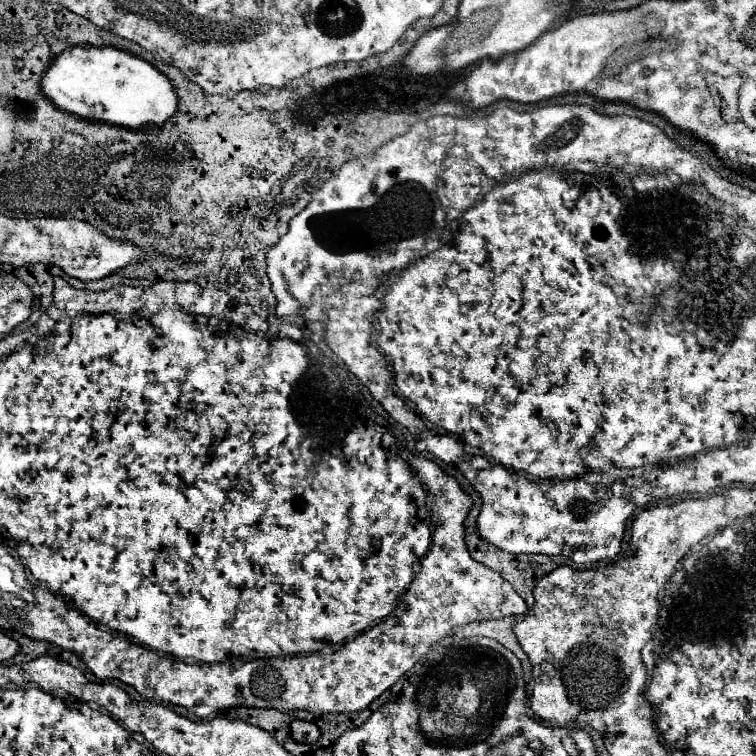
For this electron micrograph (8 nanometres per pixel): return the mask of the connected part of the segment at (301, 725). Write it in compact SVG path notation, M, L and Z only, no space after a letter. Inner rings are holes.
M292 721L292 737L298 743L316 743L320 739L320 729L308 721Z

